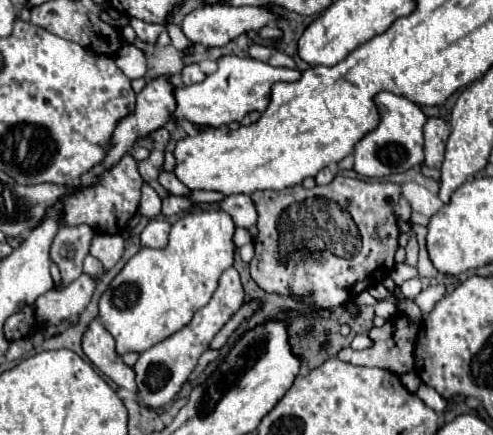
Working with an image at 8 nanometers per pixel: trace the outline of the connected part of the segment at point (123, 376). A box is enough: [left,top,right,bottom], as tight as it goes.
[81,319,137,391]

